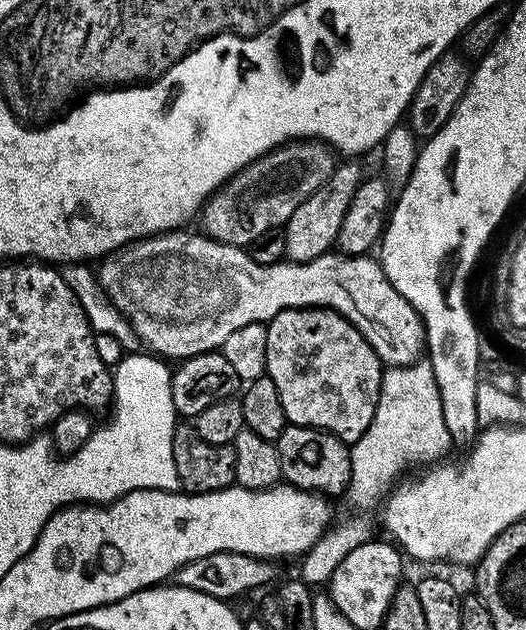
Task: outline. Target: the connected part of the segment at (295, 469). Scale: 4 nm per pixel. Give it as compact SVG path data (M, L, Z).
M287 424L274 443L281 460L282 481L324 496L342 495L351 482L351 446L328 430Z

